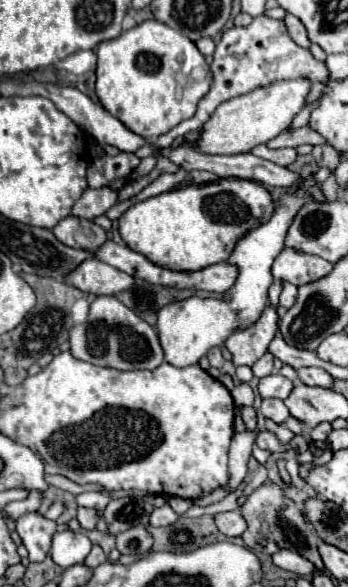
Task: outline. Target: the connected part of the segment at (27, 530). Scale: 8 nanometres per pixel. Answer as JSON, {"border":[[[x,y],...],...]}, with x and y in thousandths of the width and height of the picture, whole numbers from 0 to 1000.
{"border":[[[80,872],[46,886],[46,906],[80,937],[86,957],[121,957],[144,940],[161,889],[126,882],[115,872]]]}

